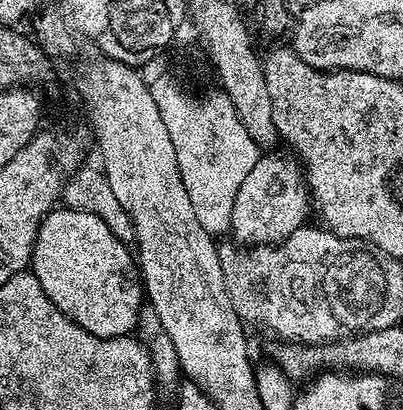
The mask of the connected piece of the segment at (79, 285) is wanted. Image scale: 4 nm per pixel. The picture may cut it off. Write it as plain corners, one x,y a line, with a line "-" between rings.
55,207
43,219
33,244
31,272
39,279
39,287
83,331
100,337
127,337
137,328
137,320
146,300
141,284
139,266
131,252
130,246
119,238
99,219
99,215
87,215
87,211
75,211
68,207

